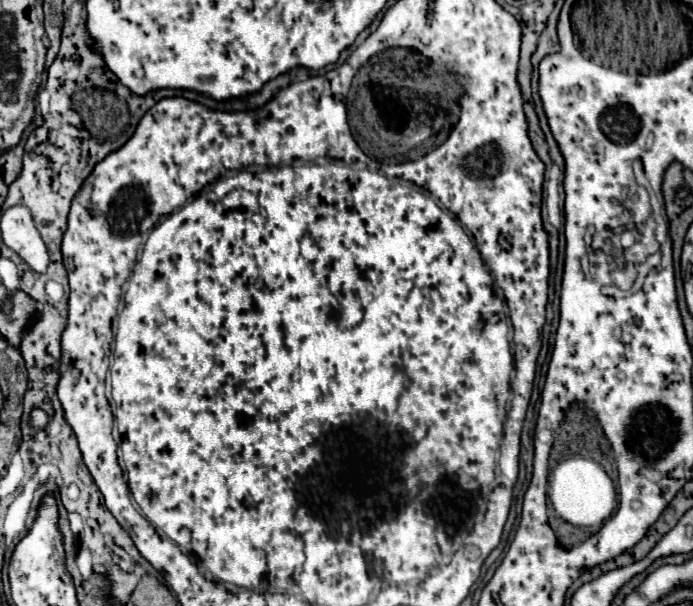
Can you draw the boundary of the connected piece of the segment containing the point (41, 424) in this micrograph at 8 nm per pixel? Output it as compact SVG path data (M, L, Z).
M32 408L32 412L30 412L30 426L34 430L40 430L40 428L46 428L46 424L48 424L46 412L40 410L40 408Z

